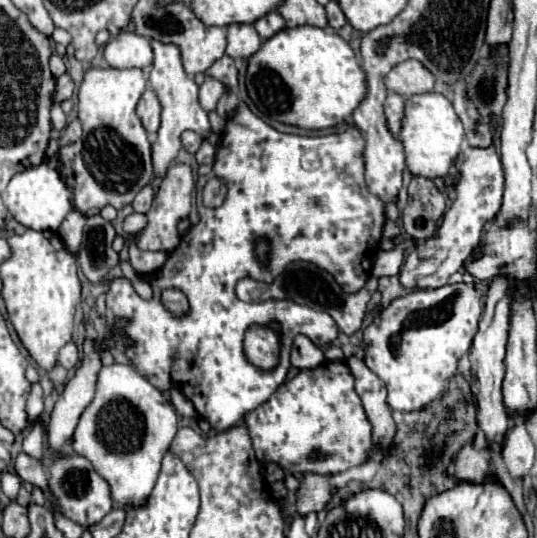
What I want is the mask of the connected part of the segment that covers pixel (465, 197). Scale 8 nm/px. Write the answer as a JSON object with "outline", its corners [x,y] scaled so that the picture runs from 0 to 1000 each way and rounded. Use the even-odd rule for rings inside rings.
{"outline":[[[920,273],[864,277],[864,299],[853,310],[857,344],[849,344],[849,370],[838,392],[827,396],[823,418],[804,444],[775,455],[745,500],[745,530],[752,537],[812,537],[831,530],[842,507],[857,504],[875,470],[890,459],[905,414],[920,411],[935,385],[939,314]]]}

